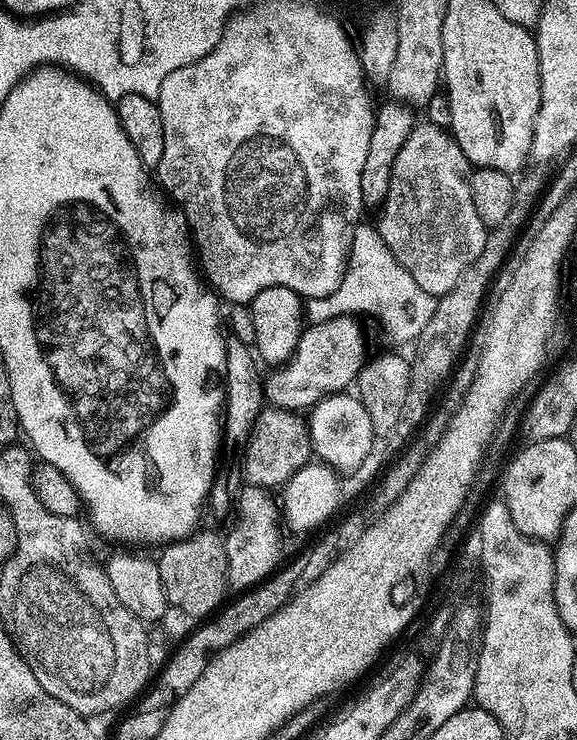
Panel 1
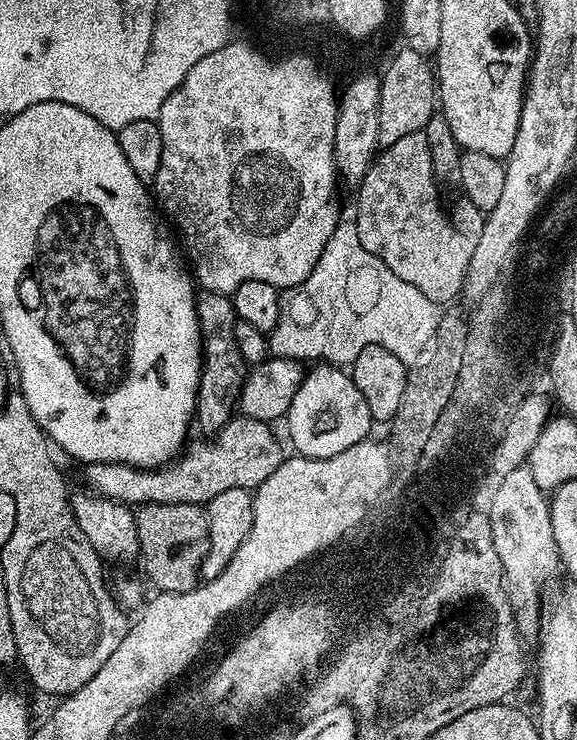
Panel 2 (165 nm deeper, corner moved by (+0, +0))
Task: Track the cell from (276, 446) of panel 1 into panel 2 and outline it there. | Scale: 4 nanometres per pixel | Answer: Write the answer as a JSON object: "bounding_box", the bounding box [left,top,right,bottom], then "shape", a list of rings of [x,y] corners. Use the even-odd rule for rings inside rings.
{"bounding_box":[86,414,286,506],"shape":[[[236,414],[233,415],[231,422],[220,432],[215,433],[211,439],[200,438],[204,440],[196,441],[193,439],[183,449],[178,462],[171,466],[137,470],[131,468],[129,464],[89,464],[86,468],[89,482],[87,485],[94,492],[107,497],[108,500],[116,500],[120,504],[129,506],[135,505],[135,500],[140,500],[141,505],[198,504],[206,506],[215,496],[222,494],[222,490],[231,488],[255,490],[262,482],[266,482],[266,478],[270,478],[270,474],[274,474],[274,470],[278,470],[278,466],[286,458],[286,452],[280,449],[280,444],[276,441],[272,428],[273,425],[269,421]]]}

